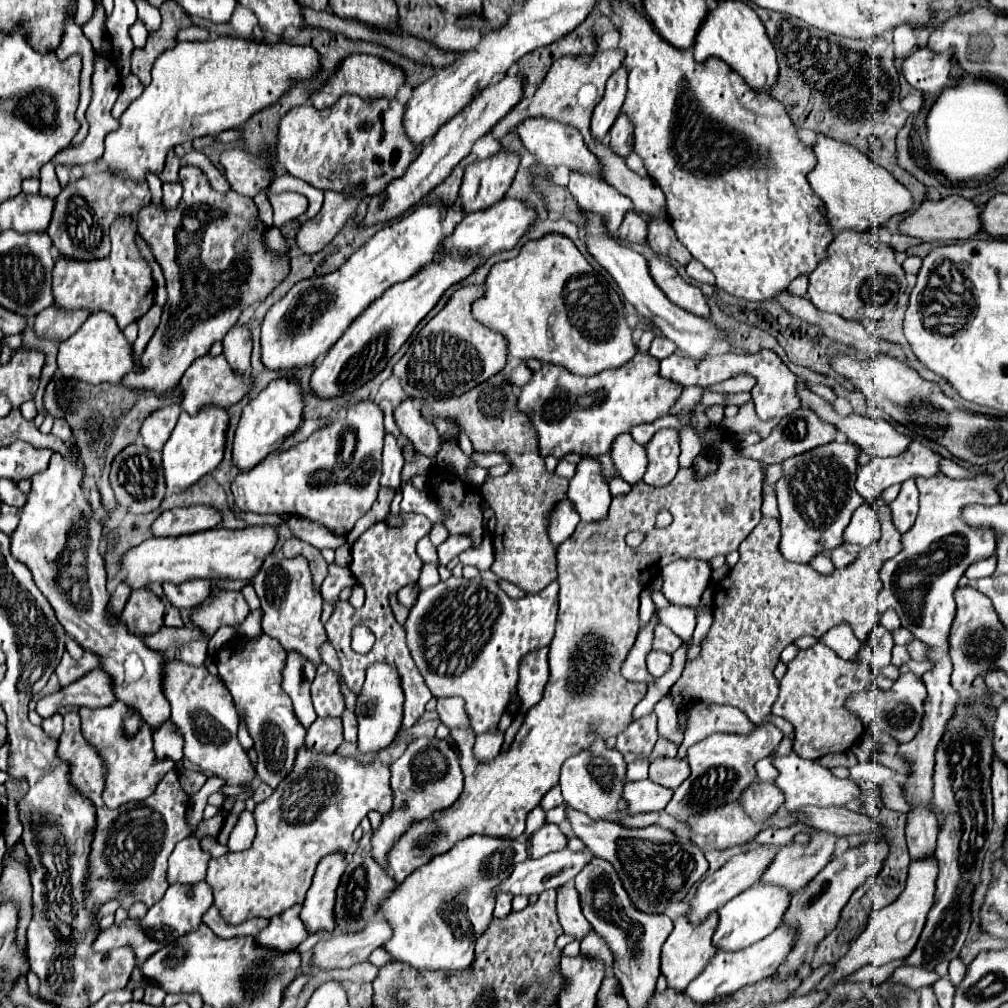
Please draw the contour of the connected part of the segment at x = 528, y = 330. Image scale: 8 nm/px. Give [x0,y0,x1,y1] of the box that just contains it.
[472,234,636,376]

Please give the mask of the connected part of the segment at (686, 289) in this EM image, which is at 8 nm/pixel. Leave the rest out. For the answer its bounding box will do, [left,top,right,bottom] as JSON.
[648,258,710,318]

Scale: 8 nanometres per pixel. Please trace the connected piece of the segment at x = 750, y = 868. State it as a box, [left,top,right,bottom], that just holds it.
[688,846,776,924]

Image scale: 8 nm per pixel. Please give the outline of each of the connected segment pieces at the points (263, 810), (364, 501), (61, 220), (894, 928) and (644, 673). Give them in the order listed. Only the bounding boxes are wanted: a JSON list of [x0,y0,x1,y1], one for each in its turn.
[[206,746,392,924],[232,402,384,534],[48,172,150,260],[816,858,938,990],[622,618,658,682]]

